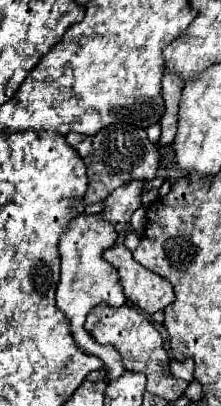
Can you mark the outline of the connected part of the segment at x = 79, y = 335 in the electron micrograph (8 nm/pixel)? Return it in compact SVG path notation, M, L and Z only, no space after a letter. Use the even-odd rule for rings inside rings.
M80 213L74 221L70 221L68 229L60 237L62 271L60 271L60 281L58 281L58 289L56 289L56 305L68 317L68 321L72 325L74 341L84 351L88 351L90 355L96 355L96 357L102 359L104 369L108 373L106 375L108 381L116 379L120 373L124 373L124 365L120 361L118 351L114 351L114 347L98 345L90 337L90 333L86 333L84 319L86 319L86 311L94 309L100 303L108 303L110 307L120 307L124 303L124 295L122 295L122 287L120 287L120 281L118 281L118 273L102 257L102 253L106 249L116 245L116 239L118 239L118 233L114 233L114 227L110 225L110 221L102 221L102 217L98 217L98 215Z

